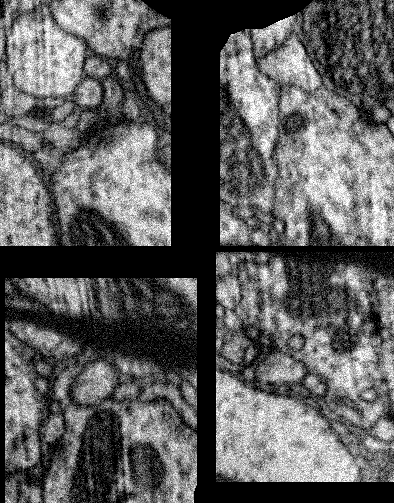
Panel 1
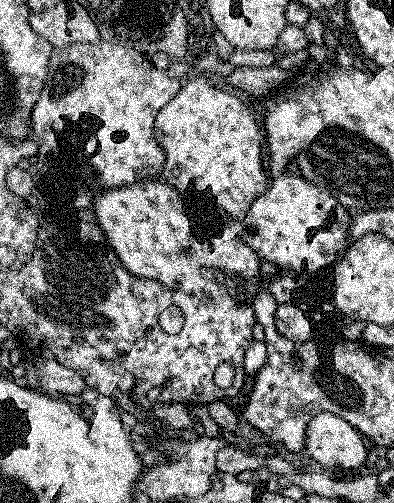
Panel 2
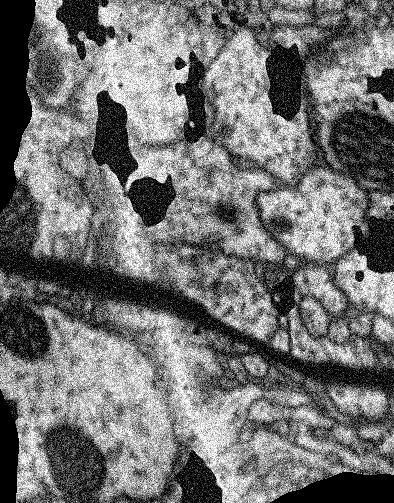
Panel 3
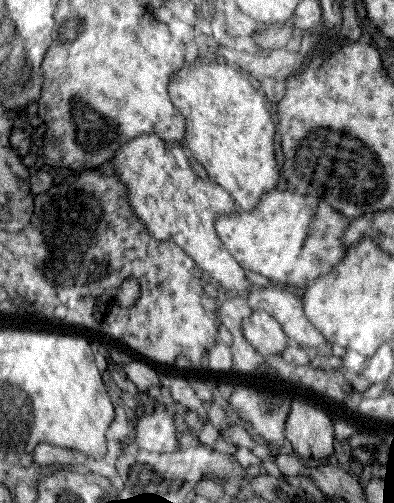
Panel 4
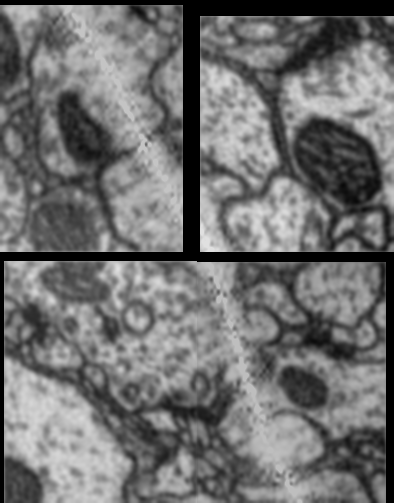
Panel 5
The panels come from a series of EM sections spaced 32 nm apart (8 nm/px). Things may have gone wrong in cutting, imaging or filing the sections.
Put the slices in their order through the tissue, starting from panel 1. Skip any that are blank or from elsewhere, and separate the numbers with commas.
1, 4, 5, 2, 3

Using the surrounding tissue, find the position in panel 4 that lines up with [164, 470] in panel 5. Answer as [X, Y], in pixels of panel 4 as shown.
[141, 425]

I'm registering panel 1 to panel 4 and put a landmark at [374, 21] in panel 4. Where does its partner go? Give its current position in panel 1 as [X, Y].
[155, 101]

